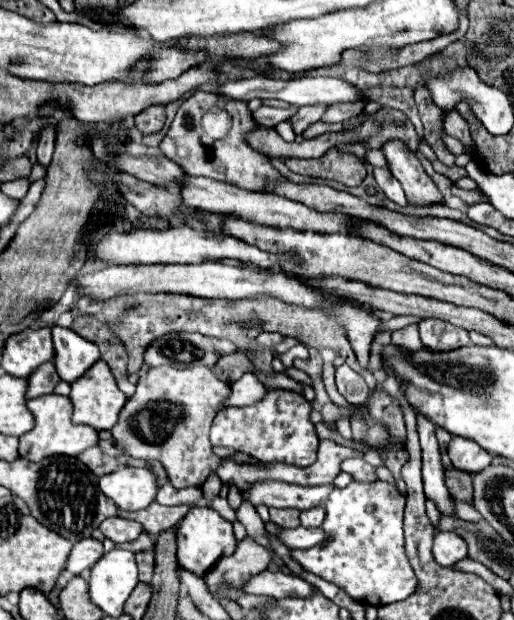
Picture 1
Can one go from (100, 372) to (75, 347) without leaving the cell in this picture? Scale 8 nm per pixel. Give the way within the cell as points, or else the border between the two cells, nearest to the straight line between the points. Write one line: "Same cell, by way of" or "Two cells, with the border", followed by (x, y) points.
Two cells, with the border (71, 383), (75, 382), (78, 378), (80, 378), (80, 376), (83, 376), (96, 362), (98, 362), (98, 360), (101, 359)

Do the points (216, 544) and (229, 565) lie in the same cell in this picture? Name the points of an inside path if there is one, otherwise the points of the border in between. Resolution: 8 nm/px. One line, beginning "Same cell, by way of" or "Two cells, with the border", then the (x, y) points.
Two cells, with the border (203, 578), (220, 558), (235, 552), (238, 542)

